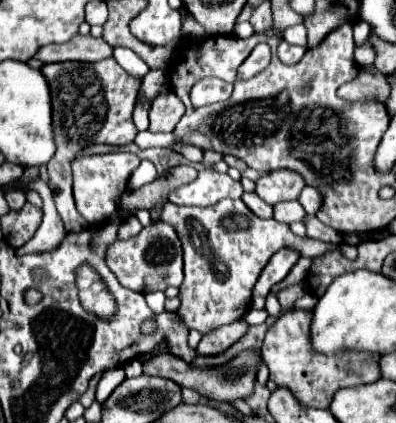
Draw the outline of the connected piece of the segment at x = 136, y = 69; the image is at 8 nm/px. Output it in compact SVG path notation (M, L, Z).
M116 47L114 49L114 59L118 61L118 65L128 73L132 75L134 79L144 79L144 75L150 71L150 67L132 51L132 49L126 49L126 47Z

